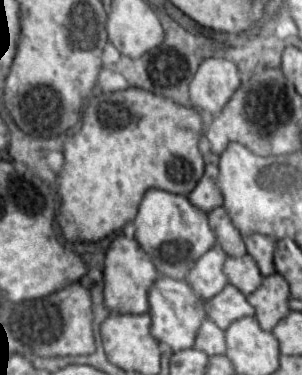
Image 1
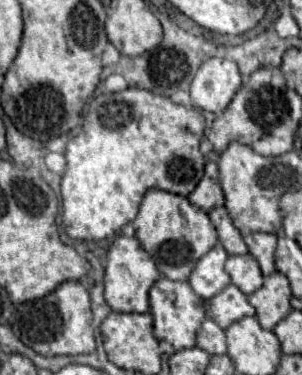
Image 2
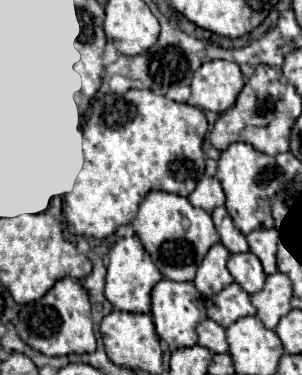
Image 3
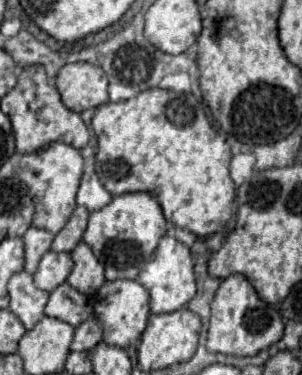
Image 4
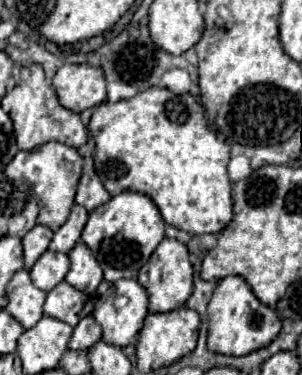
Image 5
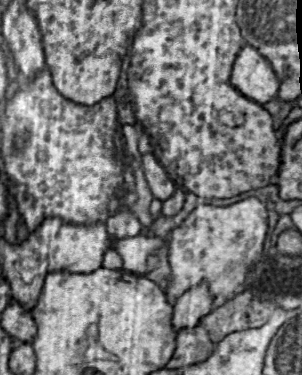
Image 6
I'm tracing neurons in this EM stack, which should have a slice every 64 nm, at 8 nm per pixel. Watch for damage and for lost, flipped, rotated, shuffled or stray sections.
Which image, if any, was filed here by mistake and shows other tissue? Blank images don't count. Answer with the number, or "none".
6

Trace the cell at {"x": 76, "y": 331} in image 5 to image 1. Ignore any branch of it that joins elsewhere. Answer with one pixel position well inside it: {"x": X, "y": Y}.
{"x": 210, "y": 340}

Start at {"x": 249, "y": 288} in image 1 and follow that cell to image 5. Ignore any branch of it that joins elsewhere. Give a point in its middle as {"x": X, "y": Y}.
{"x": 49, "y": 270}

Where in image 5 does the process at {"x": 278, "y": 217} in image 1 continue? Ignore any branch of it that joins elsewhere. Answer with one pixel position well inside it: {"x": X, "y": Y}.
{"x": 52, "y": 170}

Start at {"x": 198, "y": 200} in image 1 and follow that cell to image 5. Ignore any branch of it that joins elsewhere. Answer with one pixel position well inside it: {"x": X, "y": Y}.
{"x": 89, "y": 194}

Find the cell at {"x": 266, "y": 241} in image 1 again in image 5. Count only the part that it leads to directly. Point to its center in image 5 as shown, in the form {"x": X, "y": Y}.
{"x": 35, "y": 243}

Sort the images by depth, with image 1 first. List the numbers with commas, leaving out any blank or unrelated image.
1, 2, 3, 4, 5

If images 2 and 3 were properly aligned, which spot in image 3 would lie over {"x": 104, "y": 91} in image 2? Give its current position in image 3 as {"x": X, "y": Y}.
{"x": 104, "y": 91}

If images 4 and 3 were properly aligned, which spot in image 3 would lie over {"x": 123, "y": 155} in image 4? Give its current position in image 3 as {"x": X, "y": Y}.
{"x": 178, "y": 155}

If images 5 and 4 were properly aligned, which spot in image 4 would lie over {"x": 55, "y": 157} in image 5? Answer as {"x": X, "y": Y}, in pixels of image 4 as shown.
{"x": 55, "y": 157}

